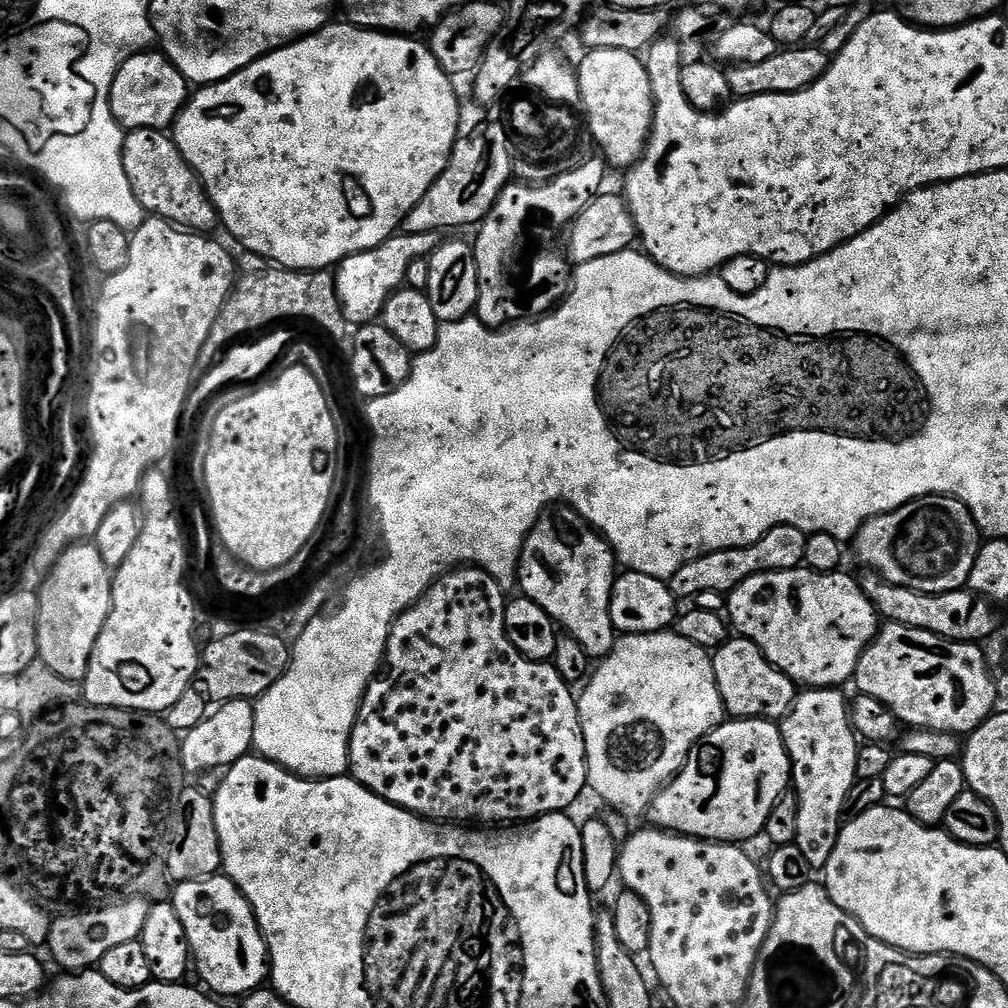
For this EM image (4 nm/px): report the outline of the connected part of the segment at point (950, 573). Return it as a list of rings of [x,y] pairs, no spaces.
[[[924,496],[921,500],[912,500],[898,510],[870,518],[854,537],[856,556],[868,570],[899,588],[909,588],[935,596],[959,592],[967,585],[981,543],[982,533],[970,510],[953,496]]]

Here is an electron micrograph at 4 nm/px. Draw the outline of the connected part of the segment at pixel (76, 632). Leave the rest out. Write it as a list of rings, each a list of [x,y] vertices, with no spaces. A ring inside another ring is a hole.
[[[81,542],[67,548],[43,577],[44,585],[38,588],[36,651],[39,663],[54,670],[58,678],[80,682],[88,672],[92,651],[112,609],[113,575],[95,543]]]

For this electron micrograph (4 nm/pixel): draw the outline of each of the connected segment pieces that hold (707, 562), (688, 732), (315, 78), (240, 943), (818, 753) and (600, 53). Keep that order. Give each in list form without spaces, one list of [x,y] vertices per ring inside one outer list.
[[[783,524],[777,528],[771,528],[765,536],[758,538],[758,542],[754,542],[750,546],[718,550],[706,554],[702,558],[694,558],[694,562],[686,562],[686,566],[682,566],[678,570],[678,574],[674,574],[667,580],[668,588],[680,602],[691,601],[698,594],[707,592],[725,594],[733,592],[742,582],[746,582],[746,578],[750,578],[754,574],[781,572],[801,567],[804,564],[808,537],[809,533],[798,530],[794,526]]]
[[[669,630],[667,632],[655,632],[654,634],[642,634],[641,636],[621,635],[614,647],[612,647],[611,652],[597,664],[600,665],[597,668],[595,665],[590,679],[583,685],[583,688],[585,687],[584,693],[579,693],[578,696],[580,725],[582,726],[582,738],[586,746],[586,762],[588,763],[588,788],[591,791],[596,791],[597,798],[605,800],[608,803],[607,807],[611,811],[620,812],[629,818],[643,817],[647,813],[649,806],[652,805],[652,799],[680,773],[693,746],[707,732],[713,732],[726,719],[724,703],[718,694],[716,679],[714,678],[712,657],[709,649],[694,646],[694,642],[686,642],[686,638],[679,636],[675,630]]]
[[[329,22],[320,28],[317,32],[309,32],[307,36],[300,37],[299,40],[292,41],[285,48],[274,50],[265,56],[259,56],[254,63],[246,66],[241,72],[236,72],[230,78],[219,80],[216,84],[209,84],[201,87],[199,90],[191,93],[190,99],[185,104],[180,115],[176,117],[174,127],[171,129],[170,135],[176,141],[178,150],[182,154],[182,158],[186,158],[186,162],[192,165],[192,169],[200,178],[205,192],[212,199],[212,204],[216,207],[216,214],[219,223],[224,224],[224,228],[245,248],[248,252],[253,252],[256,256],[261,256],[261,261],[271,262],[273,265],[286,268],[290,272],[323,272],[332,270],[339,265],[341,260],[347,256],[353,256],[359,252],[365,252],[371,248],[378,247],[382,242],[389,240],[391,236],[397,235],[398,229],[403,225],[404,220],[410,214],[410,210],[414,206],[418,206],[418,202],[422,202],[422,198],[426,194],[426,190],[430,190],[430,186],[434,186],[434,182],[438,182],[438,178],[446,170],[448,160],[452,157],[452,147],[456,145],[460,132],[460,100],[456,97],[456,88],[453,77],[442,70],[442,66],[438,66],[438,62],[434,58],[431,47],[427,43],[419,44],[419,39],[413,38],[408,34],[393,34],[391,32],[377,32],[366,28],[358,28],[355,24],[347,22]]]
[[[223,874],[204,880],[185,880],[175,888],[170,903],[178,910],[178,918],[182,918],[190,956],[195,971],[197,968],[204,979],[203,987],[217,997],[243,998],[249,992],[257,991],[263,985],[260,983],[269,979],[270,953],[260,927],[256,925],[256,913],[248,905],[248,897]]]
[[[809,688],[801,691],[792,704],[792,710],[780,724],[780,733],[792,763],[791,787],[796,788],[796,836],[794,842],[806,862],[814,870],[823,870],[826,862],[830,862],[830,854],[834,854],[834,846],[840,837],[842,827],[842,806],[846,802],[846,794],[856,784],[856,763],[858,762],[858,735],[849,719],[850,704],[844,701],[843,691],[834,688]]]
[[[593,48],[583,54],[580,72],[578,68],[579,103],[584,104],[582,112],[586,117],[587,131],[594,144],[604,151],[603,159],[611,167],[613,164],[616,168],[627,170],[643,156],[648,136],[652,132],[653,89],[648,69],[635,52]]]

